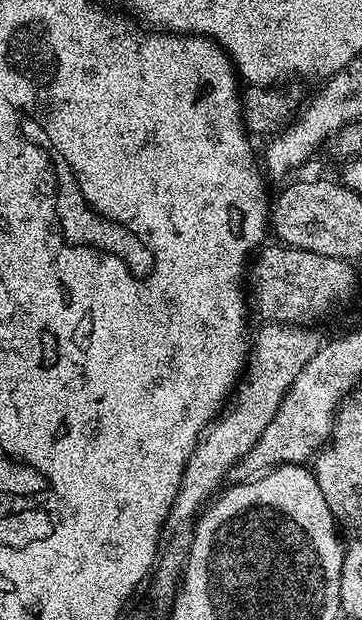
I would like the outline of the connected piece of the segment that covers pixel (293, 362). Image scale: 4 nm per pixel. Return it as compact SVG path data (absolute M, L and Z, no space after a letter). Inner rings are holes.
M277 321L266 326L270 327L264 328L255 339L253 336L248 366L232 395L234 408L230 412L227 410L219 414L206 428L186 463L182 484L170 511L173 522L186 523L199 514L200 508L207 502L206 497L217 487L226 470L241 463L242 458L256 445L264 429L268 429L268 421L276 417L276 409L280 409L286 390L292 385L292 381L296 381L300 369L304 369L304 365L308 365L308 361L318 351L320 340L314 335L306 335L305 326L283 325Z

